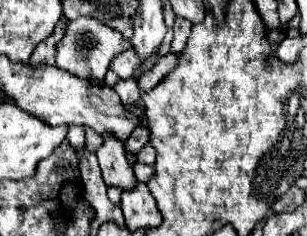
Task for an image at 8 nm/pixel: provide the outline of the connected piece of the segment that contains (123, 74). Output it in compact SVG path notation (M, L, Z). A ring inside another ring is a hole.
M125 50L117 54L117 58L113 58L109 70L113 70L119 78L131 78L133 66L137 66L137 58L133 58L133 50Z

